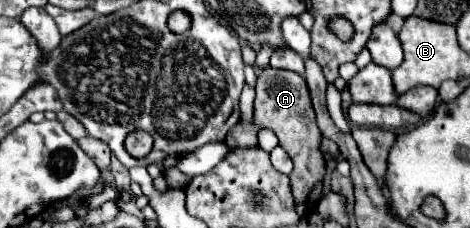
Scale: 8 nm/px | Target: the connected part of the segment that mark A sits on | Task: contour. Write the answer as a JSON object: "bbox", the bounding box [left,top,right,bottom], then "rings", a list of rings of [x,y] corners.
{"bbox":[225,68,325,202],"rings":[[[265,68],[257,76],[257,98],[254,100],[254,122],[248,123],[239,121],[227,134],[225,143],[231,147],[251,147],[257,144],[257,130],[259,128],[271,128],[283,150],[289,154],[293,160],[293,172],[289,174],[291,178],[291,188],[293,196],[297,202],[307,202],[309,194],[315,186],[315,182],[321,182],[325,178],[325,158],[321,152],[321,140],[323,134],[317,126],[311,98],[307,84],[303,76],[287,70],[275,70],[275,68]]]}

